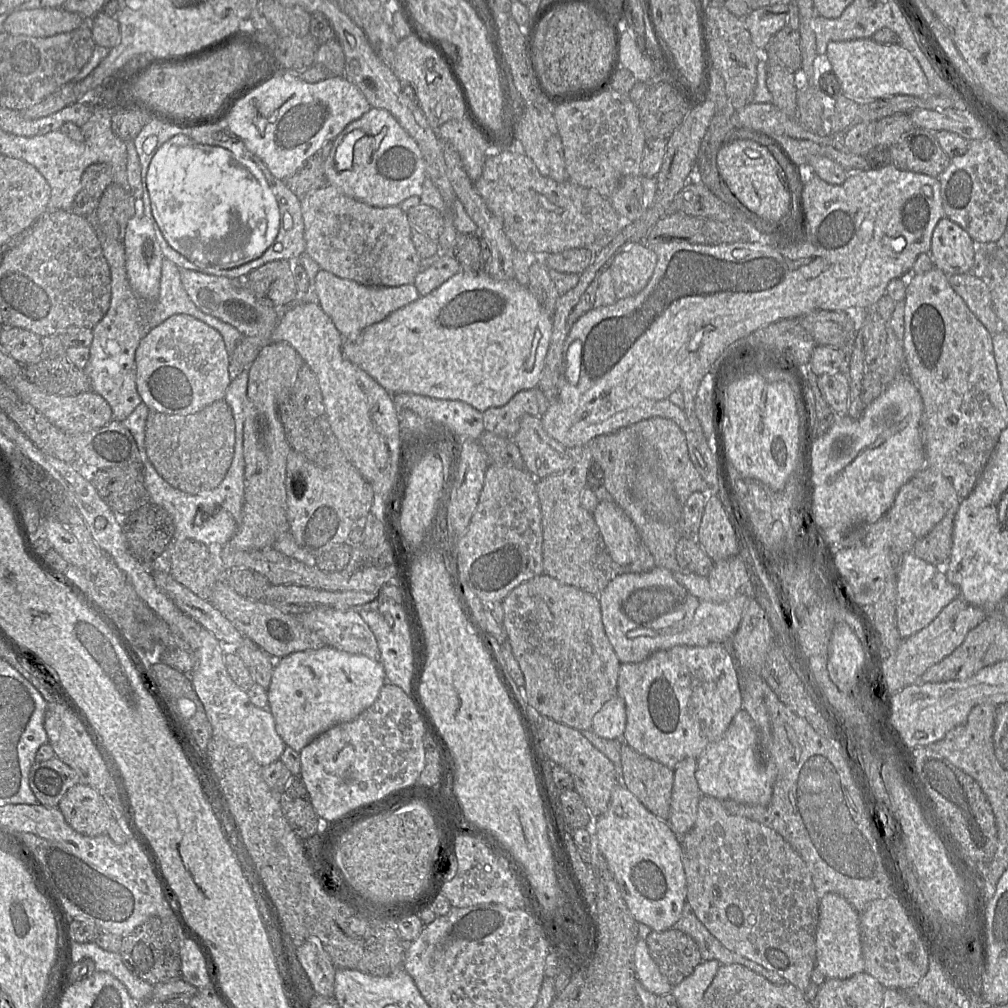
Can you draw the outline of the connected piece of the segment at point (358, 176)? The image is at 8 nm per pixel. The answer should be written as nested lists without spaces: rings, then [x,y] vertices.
[[[375,107],[349,123],[334,138],[323,166],[327,184],[350,198],[378,208],[398,206],[405,199],[420,195],[426,178],[417,143],[390,112]]]

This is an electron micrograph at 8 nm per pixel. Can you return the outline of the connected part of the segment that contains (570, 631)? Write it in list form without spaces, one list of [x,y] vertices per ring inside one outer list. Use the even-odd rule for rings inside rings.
[[[541,574],[515,587],[502,600],[502,605],[503,626],[524,675],[524,697],[528,705],[576,730],[590,730],[594,715],[618,693],[621,666],[604,630],[598,596]]]

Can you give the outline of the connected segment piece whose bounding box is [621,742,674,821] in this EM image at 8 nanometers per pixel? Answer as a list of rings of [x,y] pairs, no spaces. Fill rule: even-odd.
[[[627,743],[621,748],[622,784],[659,819],[668,821],[674,769],[634,750]]]

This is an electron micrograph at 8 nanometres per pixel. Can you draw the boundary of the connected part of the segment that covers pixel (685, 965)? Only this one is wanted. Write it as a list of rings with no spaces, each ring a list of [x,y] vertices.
[[[675,928],[651,931],[646,943],[661,974],[673,987],[688,977],[702,962],[695,941]]]

